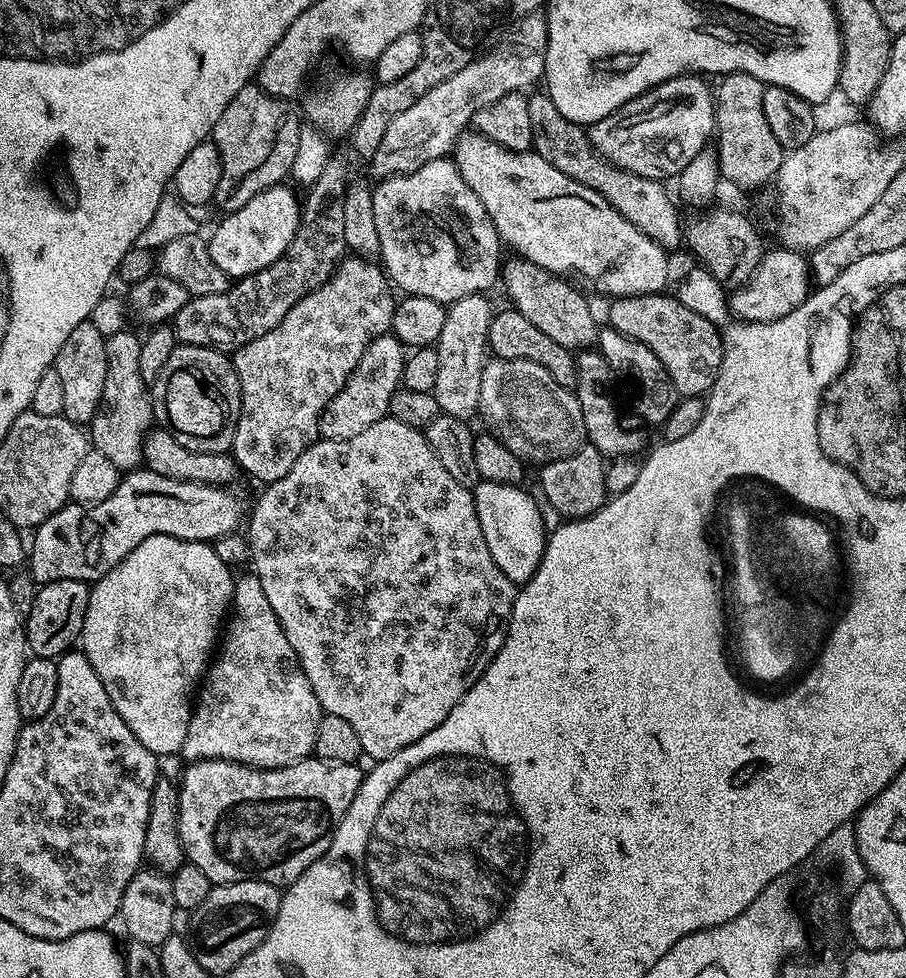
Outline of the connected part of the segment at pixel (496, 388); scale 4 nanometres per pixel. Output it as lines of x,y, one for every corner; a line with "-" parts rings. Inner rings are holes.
489,359
482,370
479,411
493,424
514,455
525,461
561,460
585,443
582,408
571,388
563,388
544,366
529,360

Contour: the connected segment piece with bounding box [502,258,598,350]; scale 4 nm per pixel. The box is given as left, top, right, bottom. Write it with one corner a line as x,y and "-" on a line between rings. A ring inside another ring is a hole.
523,258
505,259
502,264
502,285
508,291
511,307
522,314
522,318
527,318
531,324
538,326
542,334
547,334
553,342
558,342
558,346
569,350
576,350
587,346
592,346
598,340
598,323
592,317
592,308
588,305
588,300
572,284
567,284
567,279
559,275
550,273
545,268
532,264
529,260

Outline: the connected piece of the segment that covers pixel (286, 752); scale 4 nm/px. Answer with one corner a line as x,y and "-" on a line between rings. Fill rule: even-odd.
254,574
244,575
248,576
235,581
230,619
199,689
182,756
188,762
233,760
236,764
249,764
251,768
284,768
313,755
322,709
280,620
274,614
274,606
270,606
262,590
262,582

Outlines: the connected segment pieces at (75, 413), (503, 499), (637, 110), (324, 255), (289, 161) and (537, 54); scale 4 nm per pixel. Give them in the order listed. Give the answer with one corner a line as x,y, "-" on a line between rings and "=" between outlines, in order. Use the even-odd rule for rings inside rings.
89,318
78,322
62,342
56,355
55,368
62,378
63,416
81,426
91,425
102,402
102,386
106,386
106,338
=
481,479
472,492
474,510
478,514
478,526
482,526
482,538
486,538
490,558
498,562
498,570
502,570
502,574
506,574
506,578
510,578
510,582
517,586
525,584
536,573
546,543
546,529
538,514
536,497
531,491
528,493
523,490
523,487
513,484
498,484
=
685,74
683,76
675,76
672,80
667,80
666,82
662,82
657,88
651,88
648,92
643,92
641,96
638,98
634,98
630,102
626,102
622,105
618,111
614,114
610,114
606,118
602,118
598,121
597,124
591,125
587,129
588,137
590,138
590,142
596,147
596,152
599,156
605,156
608,161
610,161
614,166
618,166
619,168
625,168
626,170
630,170
634,174
638,174
642,178
650,178
651,180
659,180
661,182
668,182
668,179
679,177
680,172
682,170
686,170
686,166
690,166
690,162
694,162
694,158
698,158
701,152
705,151
706,145
704,144
713,139
714,136
714,125
716,122
716,110
714,107
714,92
710,87
708,88
707,79
701,78
696,74
=
344,152
335,153
334,158
329,158
326,162
325,169
322,170
322,174
318,176
317,180
307,189
308,197
303,197
302,207
300,210
300,225
298,230
294,234
294,238
290,242
290,246
284,251
284,256
278,258
270,266
266,266
262,271
255,272
252,276
241,276
235,281
225,292
219,292
218,294
206,294
205,296
192,296
187,302
186,306
182,306
182,310
178,310
178,314
173,316
170,321
170,327
172,333
175,334
177,341
180,344
193,344
194,346
202,346
203,348
213,348
219,352
225,354
234,354
242,346
246,346
250,342
254,342
254,338
262,338
262,334
266,334
270,330
274,330
282,322
282,318
286,318
286,314
290,314
290,310
298,302
302,302
302,298
306,298
306,294
310,294
318,286
322,286
325,282
332,277
333,272
340,266
340,261
345,259
346,256
346,237
345,237
345,203
347,186
350,181
350,177
353,175
352,168
348,165
348,156
=
247,84
222,110
222,118
212,128
211,143
220,151
222,162
222,178
218,178
218,190
214,197
215,207
221,208
221,213
227,214
246,206
254,194
262,194
262,190
272,188
281,183
291,173
294,166
295,154
298,152
299,134
302,127
302,116
292,109
293,105
278,96
271,96
260,89
259,84
=
530,12
515,21
511,28
512,33
497,48
490,49
485,56
477,55
460,72
438,82
438,86
422,94
414,106
402,110
402,114
392,119
370,161
376,178
405,176
426,166
426,162
445,159
471,125
472,115
478,107
476,99
483,92
492,92
488,93
491,99
501,100
511,92
531,89
531,84
543,77
548,45
547,19
540,12

